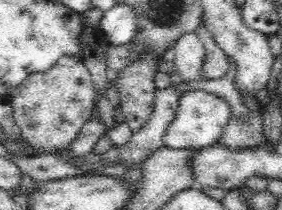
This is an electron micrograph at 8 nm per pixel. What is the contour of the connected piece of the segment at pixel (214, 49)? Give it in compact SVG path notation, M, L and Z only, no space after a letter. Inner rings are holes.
M203 22L196 28L194 32L205 47L205 58L201 64L201 78L207 80L215 80L221 78L229 68L229 58L221 51L215 41L211 40L211 35L207 33Z

